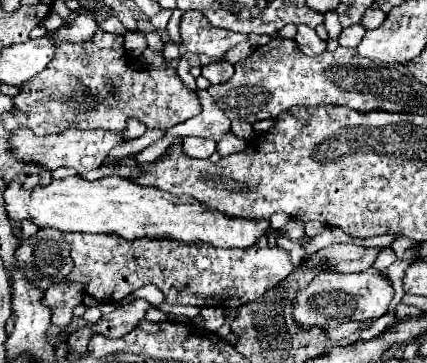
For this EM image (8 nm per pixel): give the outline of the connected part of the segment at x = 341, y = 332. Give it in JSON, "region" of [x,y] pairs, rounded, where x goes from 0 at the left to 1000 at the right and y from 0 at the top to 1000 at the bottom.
{"region":[[[810,890],[810,895],[787,901],[787,906],[759,906],[759,917],[763,917],[768,934],[778,934],[778,939],[796,939],[796,934],[810,934],[810,928],[829,923],[843,901],[848,901],[848,890]]]}

